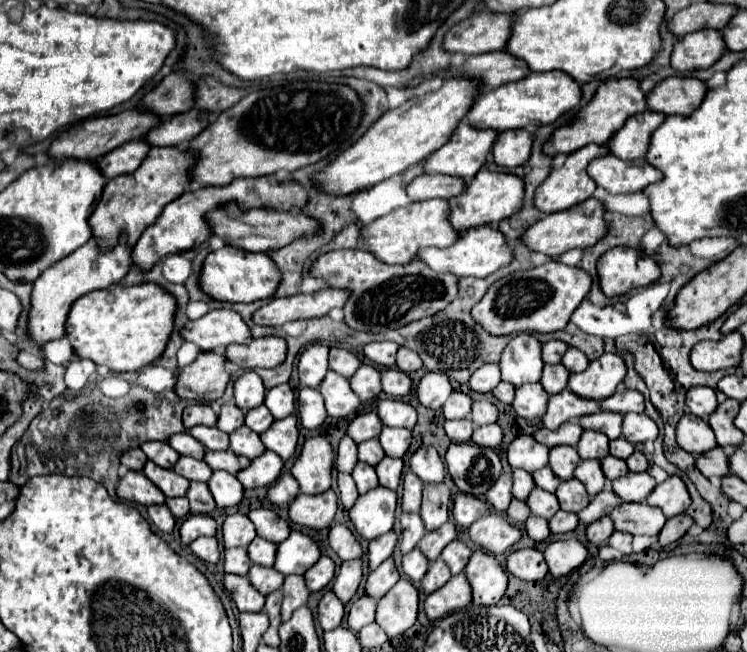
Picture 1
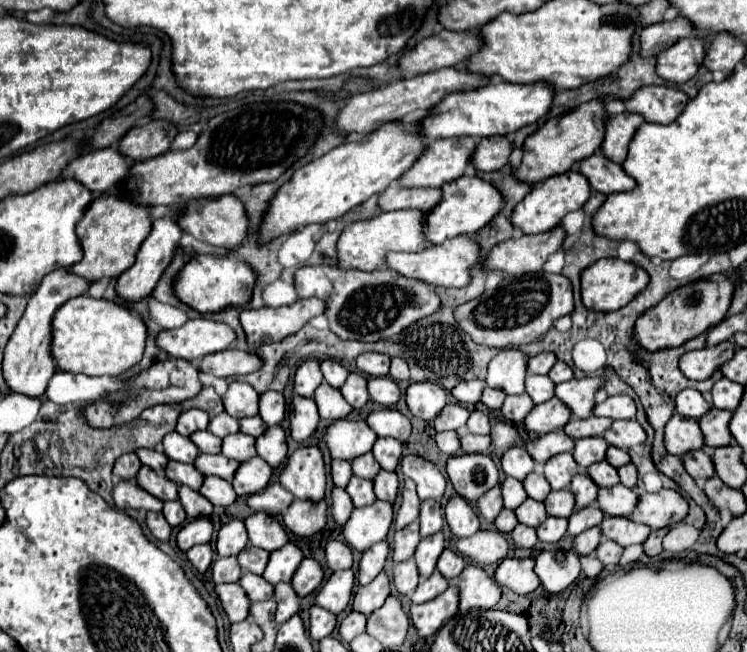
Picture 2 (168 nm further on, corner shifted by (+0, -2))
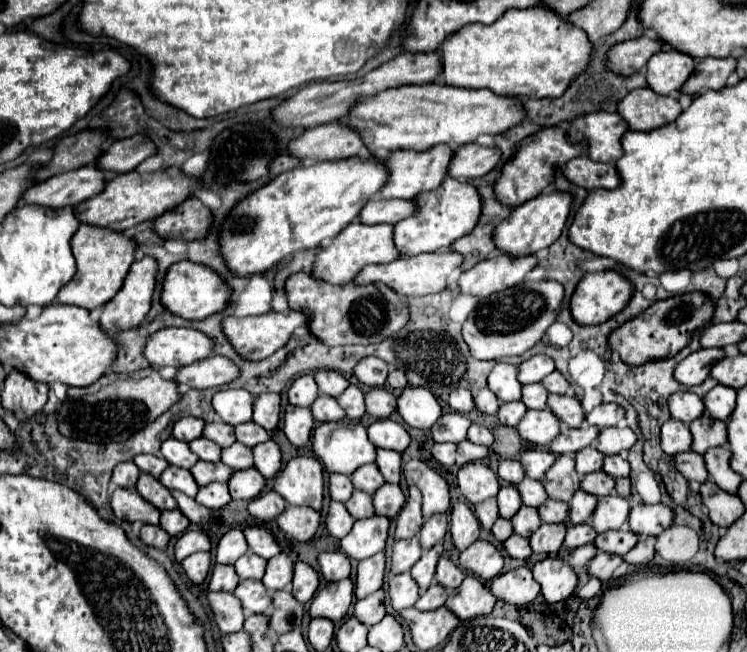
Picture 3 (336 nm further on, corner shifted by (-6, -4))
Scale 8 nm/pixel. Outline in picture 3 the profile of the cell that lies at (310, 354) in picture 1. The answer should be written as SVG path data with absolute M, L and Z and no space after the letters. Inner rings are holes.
M301 375L301 377L297 377L291 383L289 391L287 391L287 399L295 407L311 407L311 403L315 401L317 395L319 395L319 389L315 387L313 375Z

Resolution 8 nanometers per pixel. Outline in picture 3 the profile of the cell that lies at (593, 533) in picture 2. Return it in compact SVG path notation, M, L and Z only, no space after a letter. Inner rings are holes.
M593 543L583 545L583 547L579 547L579 549L575 549L575 551L571 551L571 553L569 553L567 563L569 563L573 569L587 567L587 563L593 559L593 555L595 555L595 553L597 553L597 551L595 551L595 545L593 545Z

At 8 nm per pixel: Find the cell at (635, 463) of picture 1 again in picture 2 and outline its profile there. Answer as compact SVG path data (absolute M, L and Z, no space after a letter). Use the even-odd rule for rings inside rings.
M627 463L627 465L619 467L617 471L619 471L619 479L621 479L623 485L627 485L627 487L635 487L637 485L639 477L637 477L637 467L633 463Z

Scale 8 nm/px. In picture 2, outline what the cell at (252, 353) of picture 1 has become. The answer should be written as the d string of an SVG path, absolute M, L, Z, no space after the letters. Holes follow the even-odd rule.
M225 349L213 355L207 355L201 363L203 373L213 373L215 377L237 377L247 375L263 367L263 359L257 353L239 351L239 349Z

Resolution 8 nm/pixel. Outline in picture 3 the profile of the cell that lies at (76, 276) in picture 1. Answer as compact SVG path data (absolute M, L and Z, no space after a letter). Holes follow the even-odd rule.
M11 371L1 389L3 409L13 413L19 421L31 419L47 403L49 387L45 383L35 383L19 371Z

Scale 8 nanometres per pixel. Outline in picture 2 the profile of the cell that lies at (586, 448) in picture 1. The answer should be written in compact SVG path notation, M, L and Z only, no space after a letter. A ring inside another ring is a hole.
M585 437L575 441L573 457L581 469L587 469L589 465L603 461L607 451L607 441L603 437Z

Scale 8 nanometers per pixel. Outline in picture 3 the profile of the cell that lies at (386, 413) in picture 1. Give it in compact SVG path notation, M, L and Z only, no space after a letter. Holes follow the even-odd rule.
M379 419L373 425L369 425L369 439L379 449L391 449L397 453L403 453L407 445L411 443L409 433L401 423L395 423L391 419Z

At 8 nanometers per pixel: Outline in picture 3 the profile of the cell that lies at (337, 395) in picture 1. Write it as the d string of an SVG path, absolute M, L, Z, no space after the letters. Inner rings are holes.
M319 395L319 397L313 401L313 405L311 405L311 413L313 413L313 419L319 421L319 423L345 419L343 409L341 409L339 403L337 403L335 399L331 399L329 395Z

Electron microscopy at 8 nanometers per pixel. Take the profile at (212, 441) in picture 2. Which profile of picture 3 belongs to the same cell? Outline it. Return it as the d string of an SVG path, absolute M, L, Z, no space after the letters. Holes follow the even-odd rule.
M195 439L189 443L191 451L201 459L201 461L209 461L209 463L217 463L219 455L221 455L221 447L217 443L211 443L209 439Z

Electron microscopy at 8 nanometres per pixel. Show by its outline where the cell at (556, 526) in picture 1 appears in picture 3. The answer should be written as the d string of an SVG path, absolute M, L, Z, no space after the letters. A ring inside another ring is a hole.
M543 523L531 537L531 549L533 553L557 553L563 545L563 535L565 535L565 525L547 525Z

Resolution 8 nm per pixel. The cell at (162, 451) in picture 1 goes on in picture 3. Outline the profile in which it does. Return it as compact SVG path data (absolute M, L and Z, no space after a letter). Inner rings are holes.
M137 455L133 459L133 463L139 467L141 473L149 473L153 477L159 477L163 473L163 469L167 469L167 461L163 457L155 457L155 455Z

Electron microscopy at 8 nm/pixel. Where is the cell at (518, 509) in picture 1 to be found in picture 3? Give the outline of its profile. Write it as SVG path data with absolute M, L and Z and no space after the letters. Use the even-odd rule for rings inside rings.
M497 519L495 525L493 525L493 529L491 529L491 533L493 533L493 537L495 537L497 541L503 541L503 539L511 537L511 535L513 535L513 531L511 531L511 521Z

